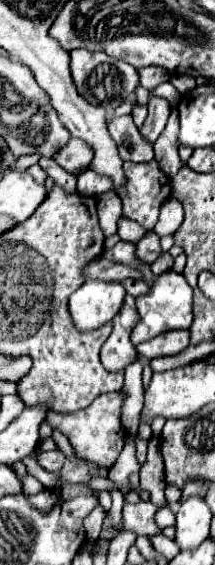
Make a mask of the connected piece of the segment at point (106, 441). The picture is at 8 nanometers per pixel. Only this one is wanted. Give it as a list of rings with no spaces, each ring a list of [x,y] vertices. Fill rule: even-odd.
[[[107,392],[101,394],[93,400],[91,406],[87,406],[85,410],[79,412],[71,412],[71,414],[59,414],[59,412],[49,412],[47,422],[53,428],[59,428],[71,442],[73,452],[77,458],[95,462],[99,466],[111,468],[117,460],[117,456],[123,450],[125,444],[125,430],[121,426],[121,406],[123,406],[125,394],[123,392]]]

